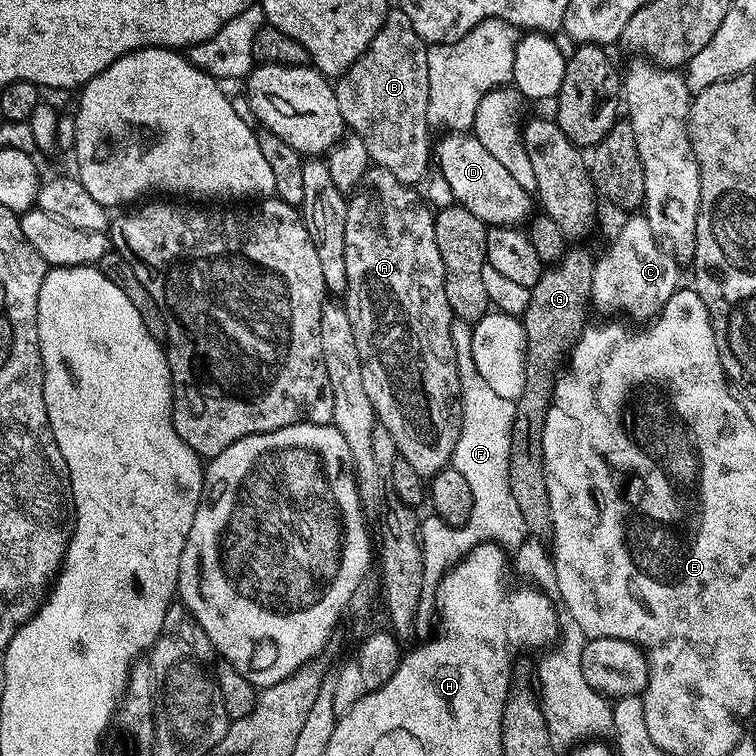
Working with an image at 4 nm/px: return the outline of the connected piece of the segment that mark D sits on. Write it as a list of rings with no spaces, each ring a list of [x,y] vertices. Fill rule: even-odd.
[[[464,130],[449,132],[452,132],[449,136],[435,141],[434,164],[435,167],[436,164],[440,167],[441,178],[444,179],[445,186],[452,191],[451,199],[470,210],[470,214],[474,214],[486,226],[519,225],[519,220],[523,221],[533,211],[533,197],[526,190],[522,190],[518,182],[514,182],[509,172],[486,151],[486,146],[478,142],[475,134]]]

